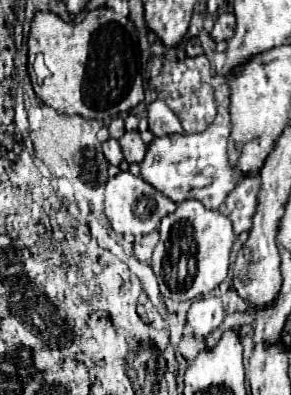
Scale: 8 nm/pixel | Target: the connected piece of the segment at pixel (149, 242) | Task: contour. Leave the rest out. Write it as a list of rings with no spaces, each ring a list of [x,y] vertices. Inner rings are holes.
[[[152,231],[152,233],[142,235],[140,239],[136,239],[134,241],[134,255],[136,255],[136,259],[148,263],[150,257],[152,257],[152,249],[154,249],[156,243],[158,243],[158,231]]]

